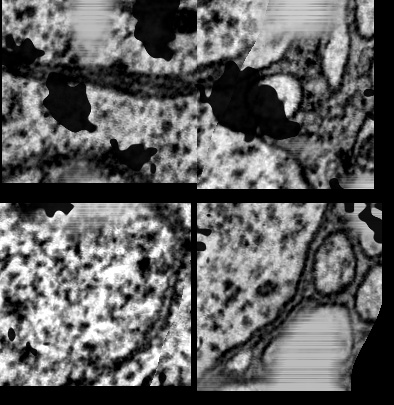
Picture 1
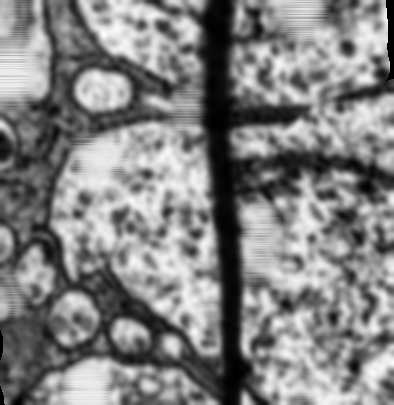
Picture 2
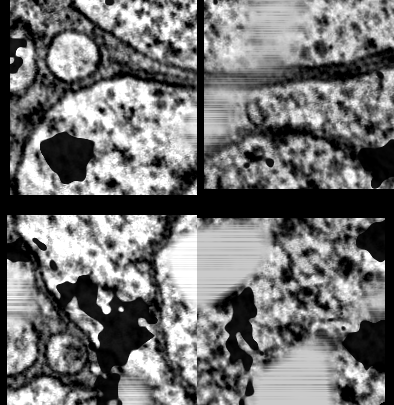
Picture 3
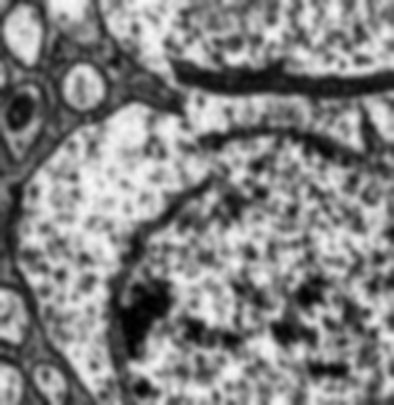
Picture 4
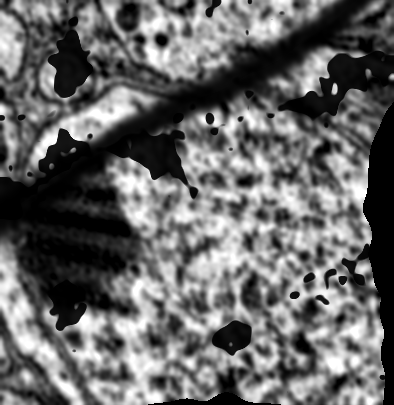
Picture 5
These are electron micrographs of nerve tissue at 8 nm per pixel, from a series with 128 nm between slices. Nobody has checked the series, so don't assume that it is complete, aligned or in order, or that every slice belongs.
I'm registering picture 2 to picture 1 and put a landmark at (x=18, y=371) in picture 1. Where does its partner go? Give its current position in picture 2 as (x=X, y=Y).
(x=362, y=394)

